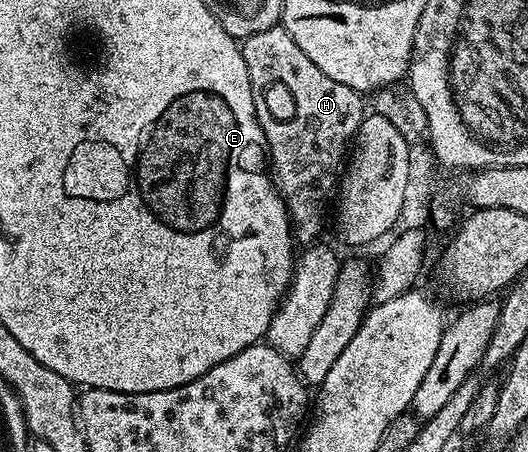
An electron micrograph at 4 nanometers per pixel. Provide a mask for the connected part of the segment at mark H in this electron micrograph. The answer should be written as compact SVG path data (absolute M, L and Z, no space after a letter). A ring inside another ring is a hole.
M282 24L242 39L241 49L252 90L261 92L269 84L285 84L285 88L293 92L293 100L297 100L293 120L282 123L283 134L267 134L269 170L287 203L294 237L298 241L300 238L303 244L314 243L323 230L327 209L330 211L336 201L349 147L356 141L364 120L364 95L325 76L325 72L301 52L297 40L289 36Z

